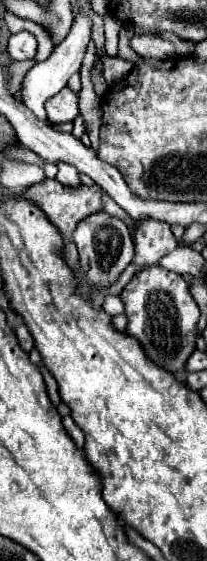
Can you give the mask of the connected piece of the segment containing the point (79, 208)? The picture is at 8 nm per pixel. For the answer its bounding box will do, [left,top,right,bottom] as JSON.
[17,180,101,240]

